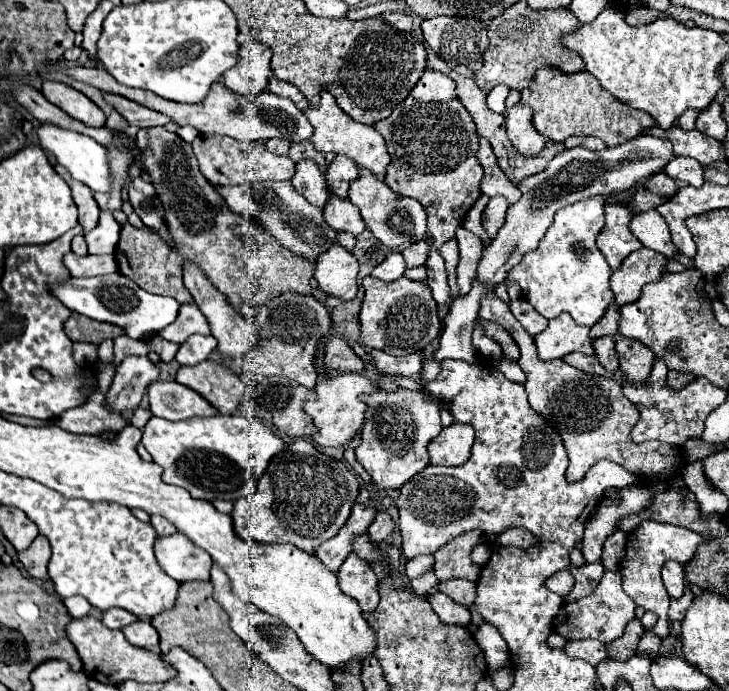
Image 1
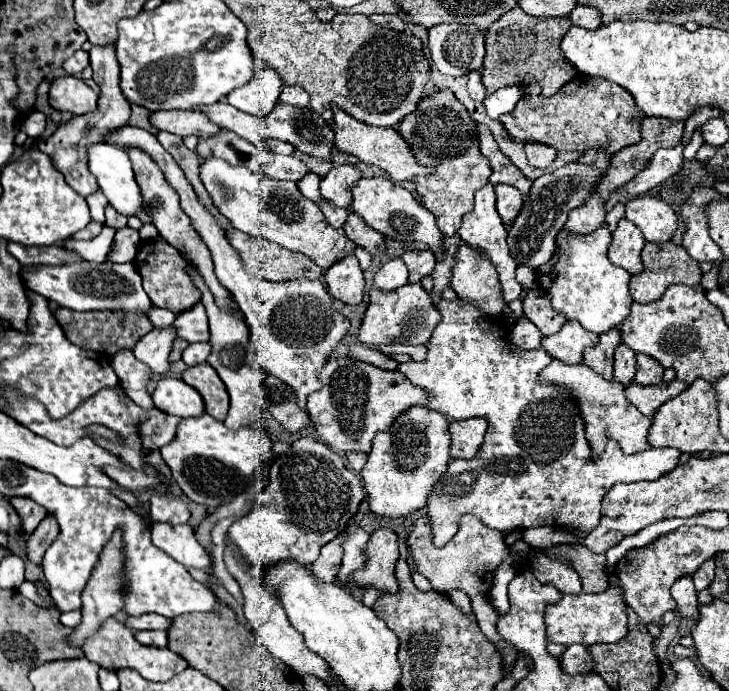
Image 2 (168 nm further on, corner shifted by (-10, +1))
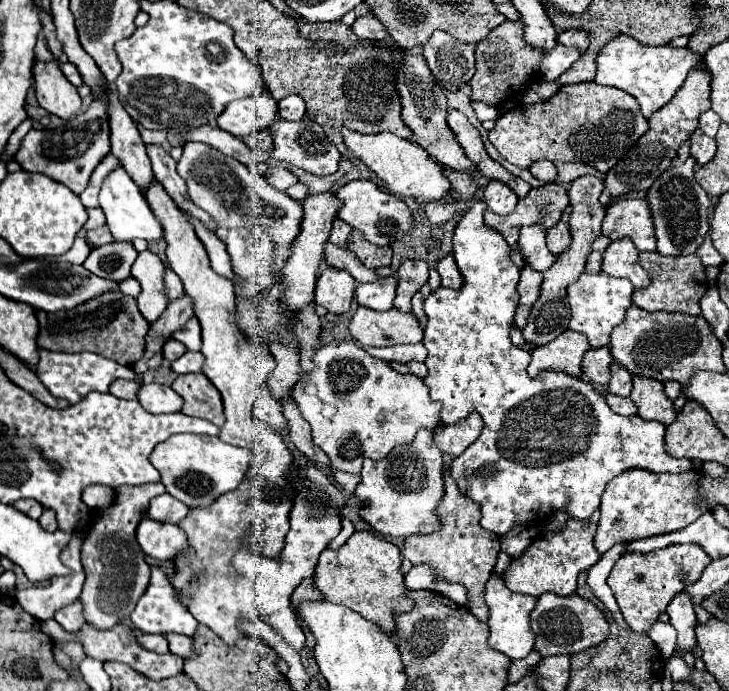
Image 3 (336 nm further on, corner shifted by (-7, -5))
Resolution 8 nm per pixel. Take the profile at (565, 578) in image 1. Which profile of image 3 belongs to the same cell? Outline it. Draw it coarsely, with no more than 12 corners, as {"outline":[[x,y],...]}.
{"outline":[[567,519],[505,573],[511,591],[571,595],[599,561],[595,525]]}

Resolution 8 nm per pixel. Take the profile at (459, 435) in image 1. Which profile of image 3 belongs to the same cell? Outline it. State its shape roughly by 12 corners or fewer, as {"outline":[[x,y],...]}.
{"outline":[[483,419],[439,427],[435,445],[459,457],[483,431]]}

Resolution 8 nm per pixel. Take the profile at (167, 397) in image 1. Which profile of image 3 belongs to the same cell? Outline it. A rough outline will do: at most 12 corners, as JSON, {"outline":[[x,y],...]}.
{"outline":[[147,383],[139,401],[149,413],[179,413],[179,393],[161,383]]}

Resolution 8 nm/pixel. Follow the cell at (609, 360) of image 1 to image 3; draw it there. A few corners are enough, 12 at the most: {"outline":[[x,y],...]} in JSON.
{"outline":[[617,361],[611,365],[609,393],[627,397],[631,373]]}

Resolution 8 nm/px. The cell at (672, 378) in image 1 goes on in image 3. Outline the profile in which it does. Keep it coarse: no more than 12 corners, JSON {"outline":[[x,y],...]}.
{"outline":[[607,393],[609,407],[619,415],[637,415],[629,397]]}

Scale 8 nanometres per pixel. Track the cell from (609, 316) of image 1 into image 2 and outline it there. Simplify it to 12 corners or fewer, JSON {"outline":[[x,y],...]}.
{"outline":[[617,327],[584,351],[583,362],[613,379],[613,355],[621,343]]}

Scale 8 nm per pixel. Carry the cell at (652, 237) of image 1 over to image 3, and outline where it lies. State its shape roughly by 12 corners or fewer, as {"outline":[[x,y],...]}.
{"outline":[[645,199],[607,207],[603,233],[629,237],[639,251],[655,251],[655,227]]}

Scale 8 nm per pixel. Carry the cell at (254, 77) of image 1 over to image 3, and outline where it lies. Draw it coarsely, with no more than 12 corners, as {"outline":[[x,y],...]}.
{"outline":[[267,91],[229,103],[217,125],[245,139],[275,119]]}

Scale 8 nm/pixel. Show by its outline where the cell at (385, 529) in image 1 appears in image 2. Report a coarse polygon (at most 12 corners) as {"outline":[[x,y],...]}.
{"outline":[[372,531],[366,565],[350,575],[346,589],[374,587],[396,593],[398,535]]}

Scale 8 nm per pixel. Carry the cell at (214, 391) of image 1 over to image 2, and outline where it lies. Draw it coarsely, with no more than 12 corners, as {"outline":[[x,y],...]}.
{"outline":[[208,363],[188,367],[182,381],[202,395],[208,415],[226,419],[228,391]]}

